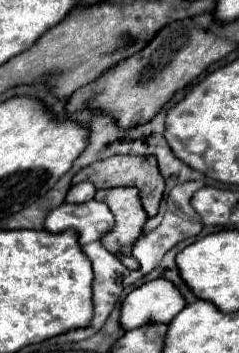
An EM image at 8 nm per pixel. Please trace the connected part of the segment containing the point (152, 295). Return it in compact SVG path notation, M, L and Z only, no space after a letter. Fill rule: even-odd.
M164 278L142 284L132 290L120 310L120 326L134 330L144 324L168 324L186 306L176 286Z

